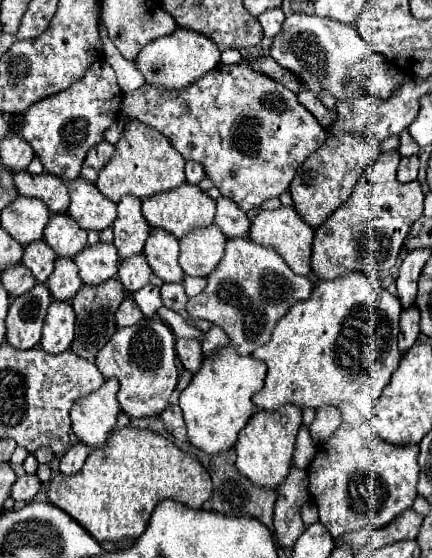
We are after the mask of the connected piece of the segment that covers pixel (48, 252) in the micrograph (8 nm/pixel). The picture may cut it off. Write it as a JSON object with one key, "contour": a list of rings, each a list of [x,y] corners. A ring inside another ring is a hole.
{"contour":[[[38,240],[38,242],[24,248],[22,264],[34,274],[34,278],[40,284],[44,284],[48,280],[48,276],[52,274],[54,260],[56,260],[56,254],[44,240]]]}

